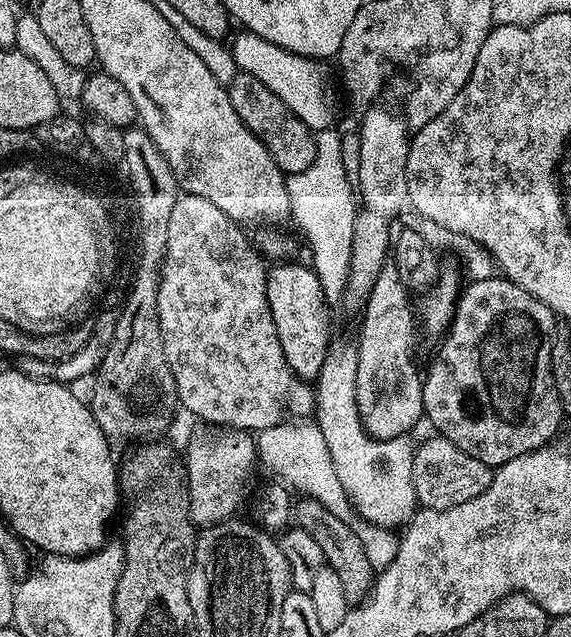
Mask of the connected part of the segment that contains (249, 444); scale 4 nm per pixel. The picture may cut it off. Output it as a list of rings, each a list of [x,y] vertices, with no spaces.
[[[232,430],[231,432],[212,432],[196,438],[188,446],[188,462],[186,458],[186,481],[188,484],[188,499],[192,520],[197,527],[207,528],[218,522],[229,521],[232,514],[244,502],[244,489],[252,478],[252,469],[258,466],[256,440],[249,431]]]

